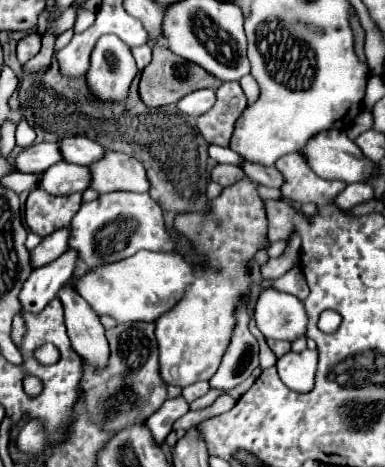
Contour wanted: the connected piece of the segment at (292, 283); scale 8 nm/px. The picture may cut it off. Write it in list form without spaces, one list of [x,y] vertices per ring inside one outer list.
[[[294,267],[292,271],[288,271],[286,275],[282,275],[280,279],[276,279],[274,283],[272,283],[272,287],[276,289],[276,291],[284,291],[284,293],[290,293],[290,295],[294,295],[294,297],[298,297],[300,301],[304,301],[306,297],[308,297],[308,285],[306,285],[306,279],[304,279],[304,275],[302,275],[302,271],[300,271],[300,267]]]

